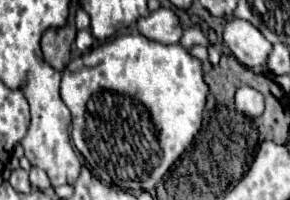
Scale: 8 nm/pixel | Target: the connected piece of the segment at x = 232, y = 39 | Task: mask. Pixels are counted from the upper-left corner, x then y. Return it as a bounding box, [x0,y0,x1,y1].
[224,19,270,69]

